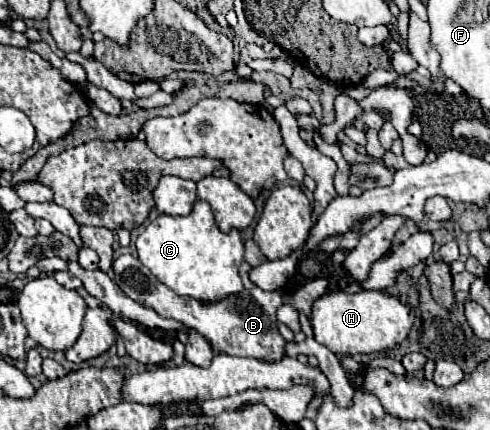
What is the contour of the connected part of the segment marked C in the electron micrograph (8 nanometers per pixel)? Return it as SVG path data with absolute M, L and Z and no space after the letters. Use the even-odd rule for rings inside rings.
M197 199L193 203L193 211L185 217L161 213L151 221L137 237L137 253L139 261L177 295L217 301L243 291L243 283L239 279L239 265L243 261L241 235L237 229L223 233L213 219L211 205L203 199Z

